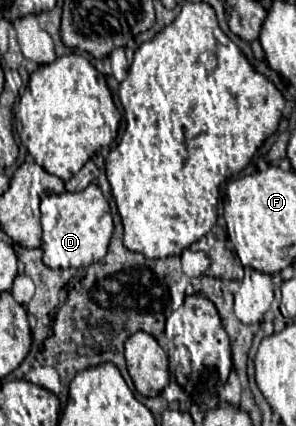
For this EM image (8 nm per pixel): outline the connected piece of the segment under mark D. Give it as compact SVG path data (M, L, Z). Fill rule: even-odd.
M90 184L80 192L62 192L44 196L40 202L42 212L42 250L44 264L50 268L80 268L100 262L106 256L112 236L112 216L108 200L104 198L98 184Z

